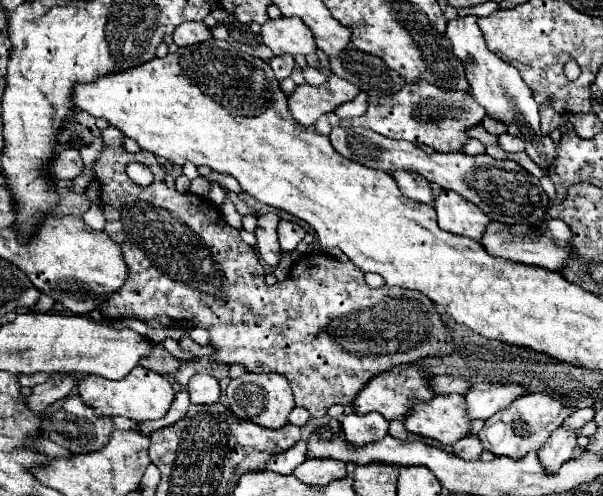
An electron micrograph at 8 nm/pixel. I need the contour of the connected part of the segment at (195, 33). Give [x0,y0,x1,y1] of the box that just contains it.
[174,21,210,47]

